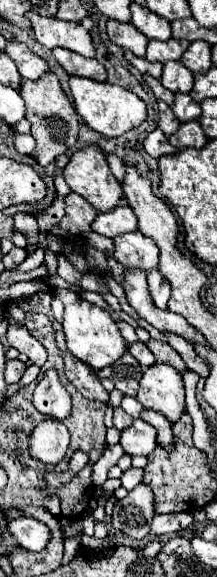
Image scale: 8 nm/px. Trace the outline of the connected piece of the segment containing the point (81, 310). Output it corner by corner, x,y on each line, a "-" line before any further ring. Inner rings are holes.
77,295
69,297
69,299
61,299
65,305
65,315
63,315
63,331
67,337
67,347
69,351
83,363
89,363
95,371
113,365
125,351
127,351
127,343
119,333
119,327
115,323
115,319
111,317
109,311
79,299

